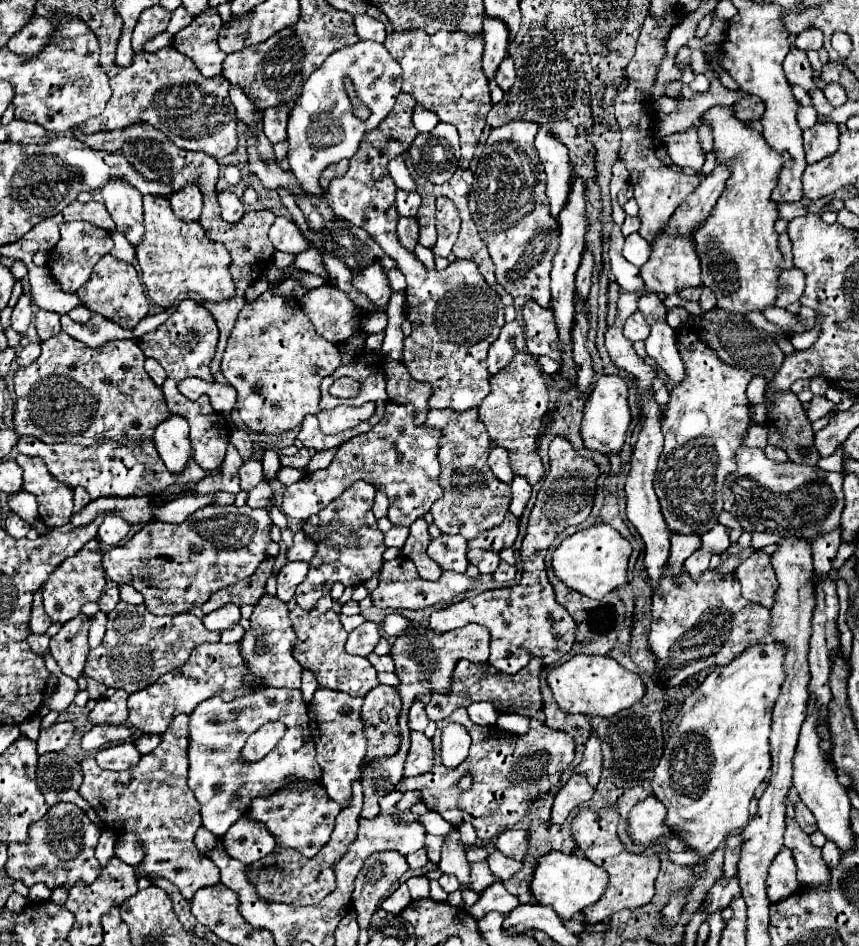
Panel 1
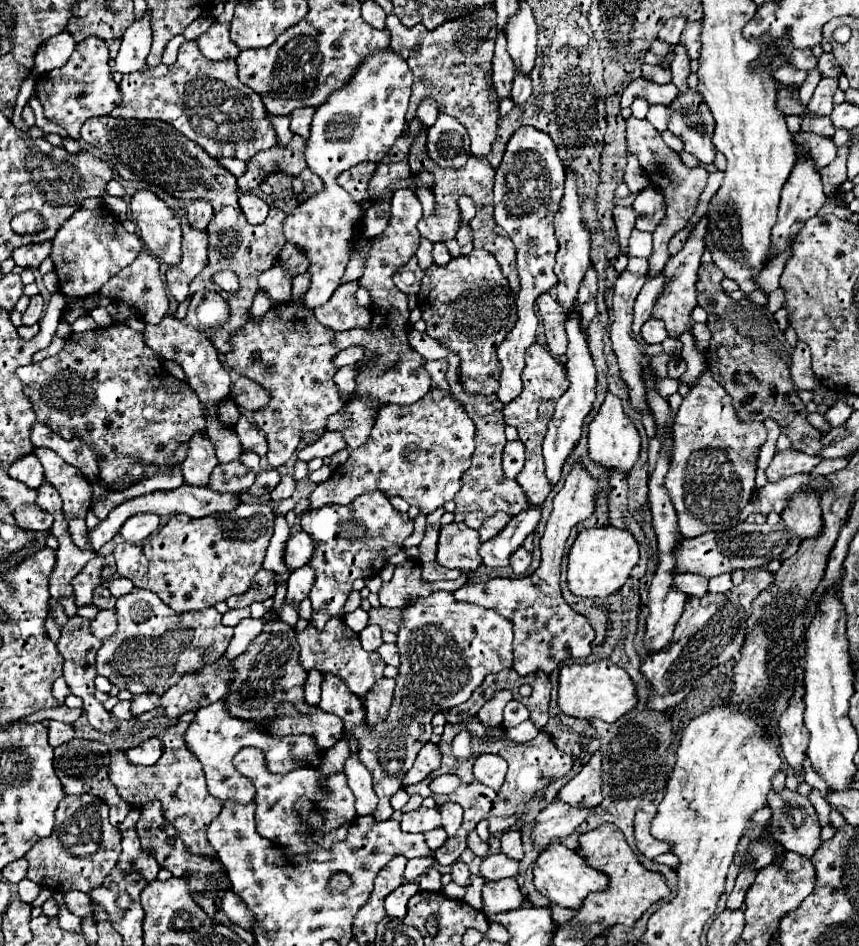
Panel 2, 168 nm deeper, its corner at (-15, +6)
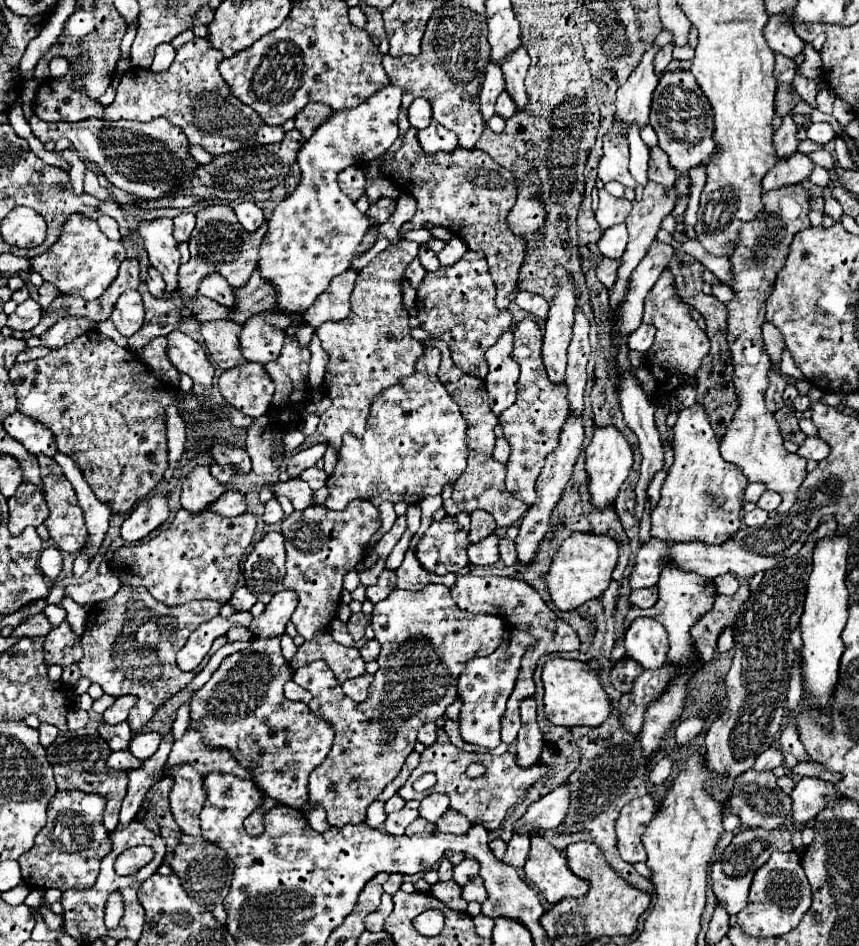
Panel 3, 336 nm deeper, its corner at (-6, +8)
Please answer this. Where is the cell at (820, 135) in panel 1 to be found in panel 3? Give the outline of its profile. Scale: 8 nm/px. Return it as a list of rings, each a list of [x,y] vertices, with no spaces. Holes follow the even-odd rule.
[[[794,152],[794,156],[788,156],[786,160],[780,160],[762,180],[764,190],[778,188],[782,184],[798,184],[810,178],[814,168],[814,162],[808,154]]]

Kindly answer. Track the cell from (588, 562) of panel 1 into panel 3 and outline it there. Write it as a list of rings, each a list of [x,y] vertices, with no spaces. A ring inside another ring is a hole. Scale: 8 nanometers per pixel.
[[[574,532],[562,542],[548,572],[548,590],[558,610],[574,610],[584,602],[602,596],[612,580],[618,562],[618,542],[606,534]]]

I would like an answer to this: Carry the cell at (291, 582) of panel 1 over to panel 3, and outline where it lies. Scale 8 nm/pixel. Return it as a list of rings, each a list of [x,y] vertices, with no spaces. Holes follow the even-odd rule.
[[[290,590],[278,592],[268,604],[266,610],[256,616],[250,624],[250,632],[256,638],[270,638],[270,636],[282,636],[286,622],[290,620],[294,608],[298,604],[298,594]]]

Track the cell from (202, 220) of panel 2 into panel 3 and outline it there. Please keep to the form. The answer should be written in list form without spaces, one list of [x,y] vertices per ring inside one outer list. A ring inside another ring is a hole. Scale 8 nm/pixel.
[[[182,212],[180,216],[174,218],[174,238],[178,242],[186,242],[190,238],[190,232],[194,230],[196,216],[192,212]]]

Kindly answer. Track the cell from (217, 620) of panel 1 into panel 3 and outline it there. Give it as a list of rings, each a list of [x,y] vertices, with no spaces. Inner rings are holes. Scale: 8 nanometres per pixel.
[[[234,612],[228,618],[216,616],[212,620],[208,620],[206,624],[202,624],[186,642],[186,646],[176,654],[176,662],[184,672],[194,670],[204,657],[208,654],[214,638],[222,636],[228,632],[230,626],[234,624],[242,624],[248,626],[252,622],[252,614],[250,612]]]

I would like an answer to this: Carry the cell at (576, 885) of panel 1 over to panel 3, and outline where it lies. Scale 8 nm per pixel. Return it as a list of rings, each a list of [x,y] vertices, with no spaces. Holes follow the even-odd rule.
[[[534,834],[530,838],[532,844],[524,872],[528,882],[532,882],[550,904],[556,904],[566,896],[584,896],[590,890],[584,878],[578,878],[570,872],[566,856],[562,852],[558,852],[540,834]]]

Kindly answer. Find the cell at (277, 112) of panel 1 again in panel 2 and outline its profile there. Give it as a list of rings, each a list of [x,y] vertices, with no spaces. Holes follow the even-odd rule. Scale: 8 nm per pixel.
[[[303,108],[303,110],[295,110],[295,114],[291,114],[291,132],[299,134],[303,138],[309,138],[309,130],[311,130],[311,120],[313,120],[315,108]]]

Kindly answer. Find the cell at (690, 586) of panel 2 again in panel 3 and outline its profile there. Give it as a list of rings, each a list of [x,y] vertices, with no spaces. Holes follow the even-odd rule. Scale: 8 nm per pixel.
[[[654,586],[654,588],[640,588],[640,590],[634,590],[632,594],[630,594],[630,602],[634,604],[634,606],[638,606],[638,608],[650,608],[650,606],[654,606],[656,604],[656,600],[658,600],[658,588]]]

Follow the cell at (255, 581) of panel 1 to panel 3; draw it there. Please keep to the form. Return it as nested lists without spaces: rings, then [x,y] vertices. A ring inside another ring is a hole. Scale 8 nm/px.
[[[240,586],[240,588],[234,592],[234,596],[230,598],[230,606],[232,606],[234,610],[250,610],[256,602],[258,602],[256,596],[254,596],[246,586]]]

